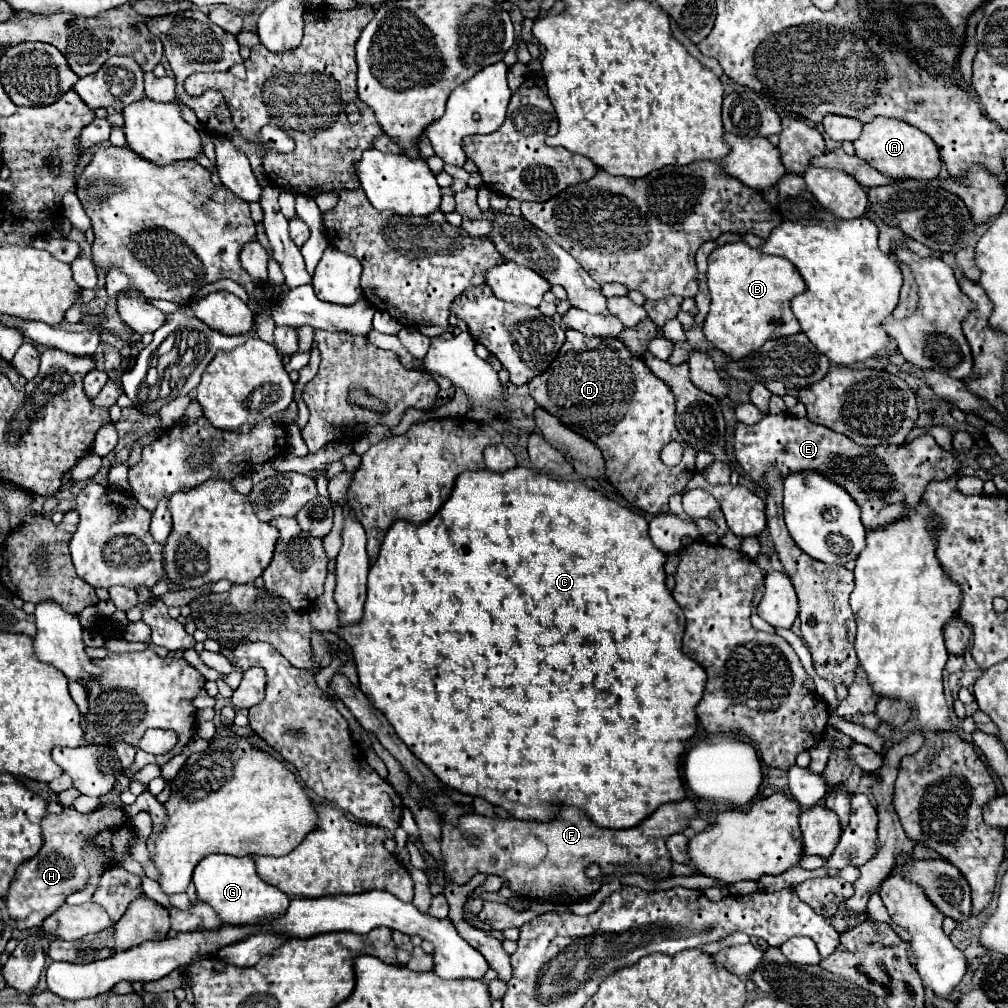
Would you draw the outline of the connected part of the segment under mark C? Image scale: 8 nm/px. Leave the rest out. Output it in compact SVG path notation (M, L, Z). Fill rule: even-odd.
M512 468L508 472L502 474L494 474L490 470L480 470L480 472L464 472L456 478L454 490L450 494L450 498L446 500L446 504L440 508L440 512L436 512L436 516L420 526L416 524L408 524L404 520L398 520L390 532L386 532L386 538L382 542L378 560L372 564L370 574L368 574L368 600L364 606L364 618L360 624L350 624L350 626L340 626L338 624L338 606L334 604L334 590L336 586L335 573L328 573L324 584L324 592L320 598L314 600L310 610L310 618L312 618L312 626L314 630L320 632L334 632L338 634L354 652L354 662L356 662L356 670L358 670L358 678L360 678L360 688L362 692L370 698L370 702L382 712L386 714L388 722L394 726L396 734L402 738L402 742L414 752L414 756L418 760L422 760L436 776L438 780L442 780L446 786L462 792L462 794L470 794L470 796L480 796L484 800L488 800L494 806L504 808L506 812L510 812L514 818L518 820L530 820L530 822L548 822L552 818L552 804L554 806L578 806L584 812L588 812L588 816L592 816L592 820L596 820L596 824L600 824L602 828L614 828L614 830L622 830L622 828L634 828L638 826L642 820L646 820L648 816L652 816L662 804L668 802L678 802L686 798L684 792L684 784L680 780L680 772L678 772L678 760L680 754L684 752L684 742L688 738L692 738L692 734L696 732L698 720L696 720L696 704L700 702L702 694L704 694L704 684L706 684L706 672L704 668L690 660L684 652L682 652L682 634L684 634L684 614L682 608L678 606L678 602L672 598L670 590L666 588L666 572L664 572L664 564L666 564L666 554L656 548L648 536L648 520L640 514L634 512L626 506L620 506L618 502L606 498L602 492L596 492L592 488L588 488L582 482L568 482L568 480L552 480L546 474L540 474L538 470L530 470L530 468Z

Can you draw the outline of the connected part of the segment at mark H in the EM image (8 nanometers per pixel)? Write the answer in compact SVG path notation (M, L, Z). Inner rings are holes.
M64 808L60 814L46 814L42 818L44 846L36 856L18 866L16 876L6 894L8 910L16 920L20 930L40 926L42 920L64 904L68 894L84 890L90 872L84 864L84 848L98 846L106 854L106 864L102 872L110 870L112 864L124 860L130 854L130 844L134 838L134 828L130 816L122 808L98 808L88 814L80 814L74 808Z

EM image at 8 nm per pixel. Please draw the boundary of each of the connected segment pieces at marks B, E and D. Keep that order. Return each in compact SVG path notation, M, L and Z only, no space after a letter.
M734 242L710 254L706 276L712 304L704 322L704 334L728 358L742 360L770 338L800 332L790 302L794 296L806 292L806 282L790 260L768 256L758 248L750 248L746 242Z
M788 412L766 414L754 426L738 424L736 432L734 432L734 456L740 464L740 468L744 472L748 472L752 476L752 480L756 484L760 484L762 488L766 488L764 472L770 466L776 466L782 476L788 476L788 474L798 472L798 470L816 470L816 472L826 474L828 478L832 478L832 482L840 484L842 488L846 488L854 496L854 500L862 508L864 528L868 528L868 530L878 528L878 526L886 526L886 524L896 522L898 518L902 518L908 510L916 508L916 504L920 502L920 498L922 498L922 494L924 494L924 490L930 482L946 480L946 478L956 476L958 466L962 466L958 462L958 458L952 452L942 450L930 434L918 436L908 446L872 446L872 448L866 448L866 446L854 444L844 434L836 434L836 432L832 432L832 430L820 426L820 424L812 424L808 418L790 416Z
M566 330L566 342L560 348L556 360L546 372L528 382L532 398L554 414L562 424L574 432L582 432L590 442L594 442L604 456L604 476L606 480L638 510L646 514L666 514L668 498L672 494L682 494L686 484L696 474L696 450L692 446L684 448L684 458L678 466L666 466L660 460L660 450L670 440L678 440L680 434L674 426L676 396L670 386L664 384L654 372L644 364L644 360L632 354L620 338L612 336L586 336L578 330Z

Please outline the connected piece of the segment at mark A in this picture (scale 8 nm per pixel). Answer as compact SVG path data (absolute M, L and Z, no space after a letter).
M874 118L874 122L864 124L864 130L860 138L854 142L856 156L866 160L874 170L880 170L882 174L890 178L916 178L916 180L934 180L940 174L940 154L936 144L932 144L932 138L918 128L892 120L892 118Z

